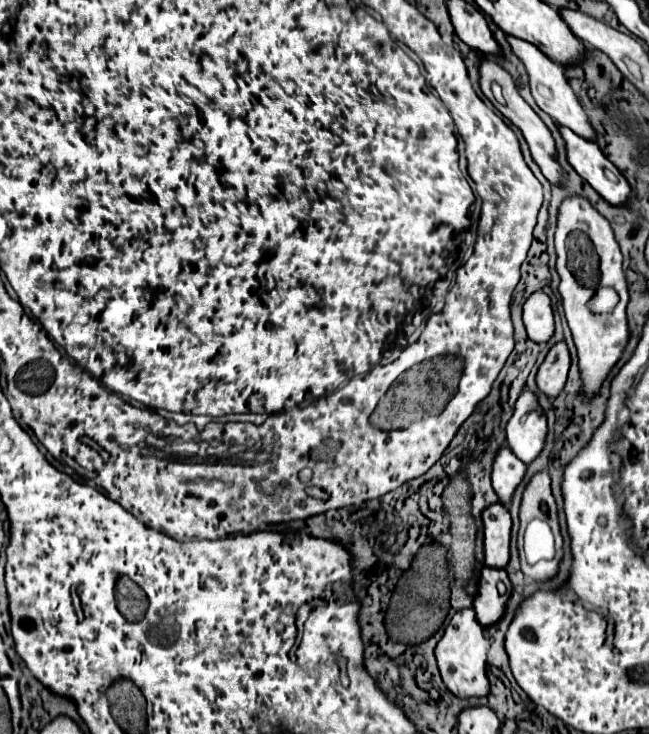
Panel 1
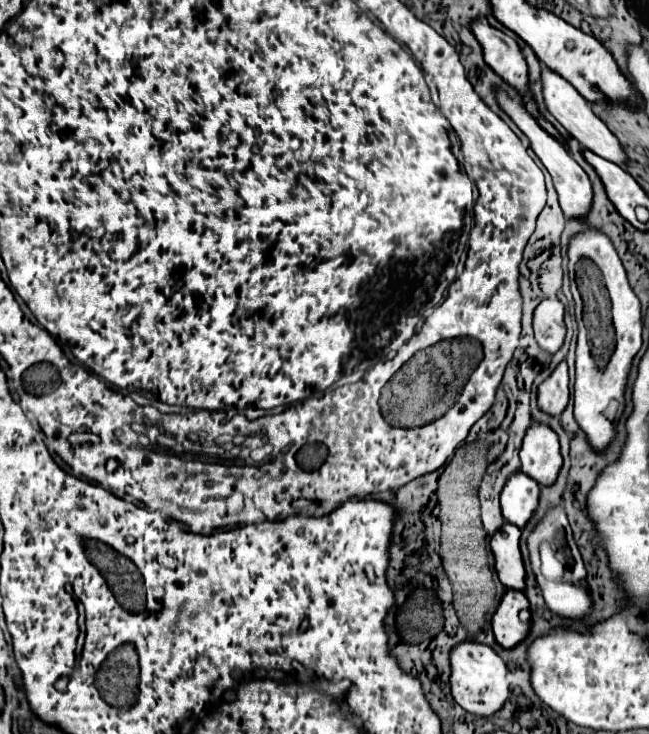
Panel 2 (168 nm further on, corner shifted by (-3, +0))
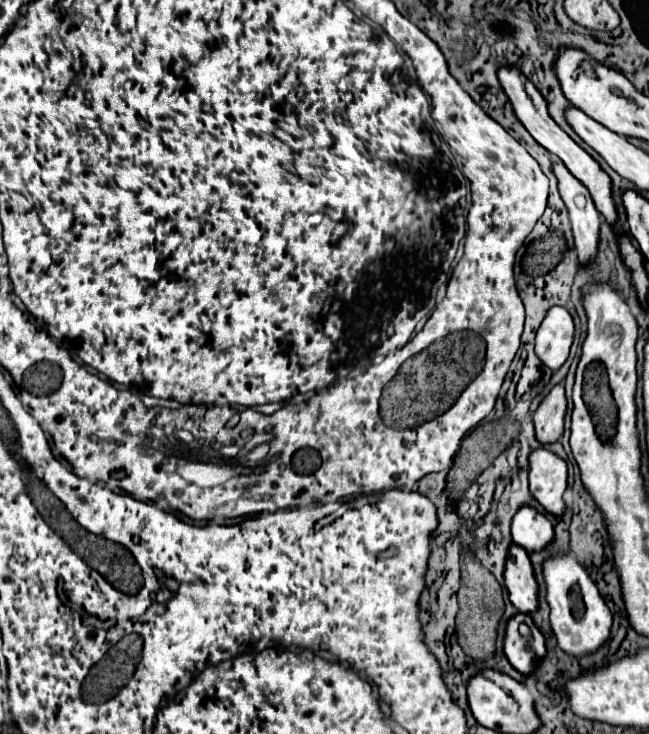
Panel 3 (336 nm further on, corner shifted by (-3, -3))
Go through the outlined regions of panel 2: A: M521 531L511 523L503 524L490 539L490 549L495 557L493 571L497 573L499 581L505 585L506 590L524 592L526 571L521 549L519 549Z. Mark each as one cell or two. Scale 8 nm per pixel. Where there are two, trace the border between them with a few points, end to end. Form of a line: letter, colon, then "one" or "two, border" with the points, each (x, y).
A: one

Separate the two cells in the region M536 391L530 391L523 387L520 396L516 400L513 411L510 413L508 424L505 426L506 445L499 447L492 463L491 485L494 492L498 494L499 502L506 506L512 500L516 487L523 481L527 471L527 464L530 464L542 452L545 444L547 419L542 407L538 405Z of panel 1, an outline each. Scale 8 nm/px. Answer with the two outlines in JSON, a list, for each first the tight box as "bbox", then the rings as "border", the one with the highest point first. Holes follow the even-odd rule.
[{"bbox":[505,387,548,464],"border":[[[523,387],[505,426],[506,445],[525,464],[530,464],[542,452],[548,432],[547,419],[536,394]]]},{"bbox":[491,446,527,506],"border":[[[510,446],[499,447],[492,463],[491,485],[499,502],[506,506],[512,500],[516,487],[523,481],[527,464],[520,462]]]}]

